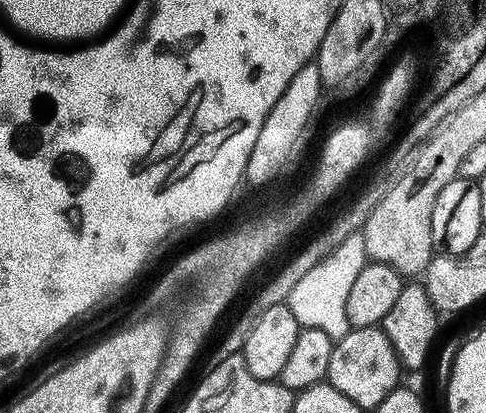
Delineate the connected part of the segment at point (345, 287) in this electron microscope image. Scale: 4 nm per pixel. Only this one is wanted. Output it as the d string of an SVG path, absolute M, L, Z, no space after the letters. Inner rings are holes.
M358 233L349 236L343 244L338 244L338 248L334 248L334 252L330 252L322 264L314 264L314 268L310 268L310 272L298 280L286 303L300 327L319 328L334 340L346 336L350 329L346 320L346 299L350 297L350 288L358 272L362 272L368 261L363 233Z

